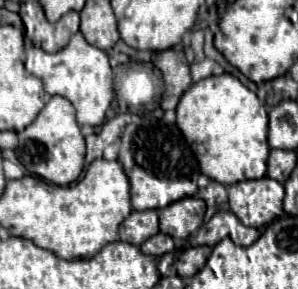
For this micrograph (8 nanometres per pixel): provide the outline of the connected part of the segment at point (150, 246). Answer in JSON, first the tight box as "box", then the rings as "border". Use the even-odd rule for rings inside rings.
{"box":[140,234,174,256],"border":[[[156,234],[150,240],[146,240],[140,246],[140,250],[144,254],[150,254],[150,256],[164,256],[164,254],[174,250],[174,240],[170,236],[166,236],[166,234]]]}

